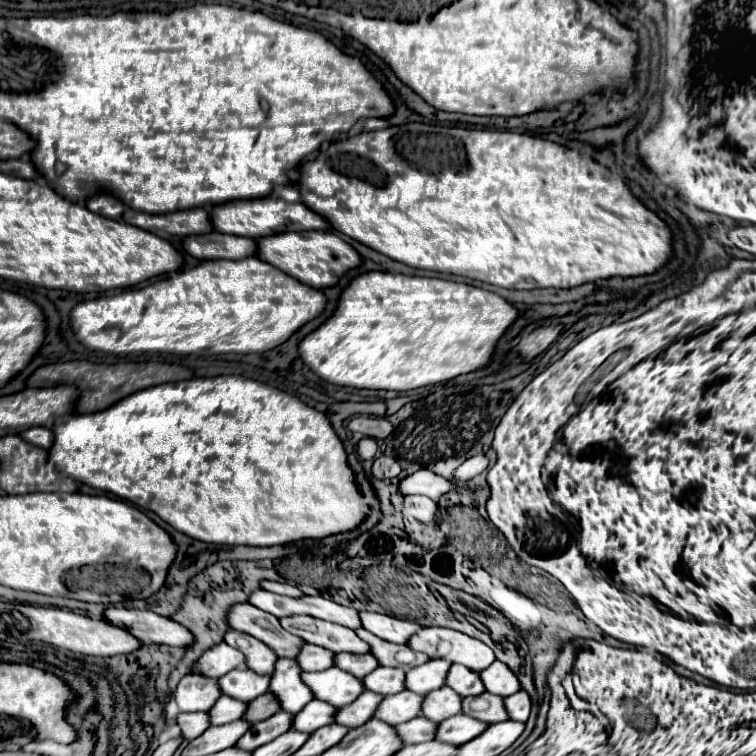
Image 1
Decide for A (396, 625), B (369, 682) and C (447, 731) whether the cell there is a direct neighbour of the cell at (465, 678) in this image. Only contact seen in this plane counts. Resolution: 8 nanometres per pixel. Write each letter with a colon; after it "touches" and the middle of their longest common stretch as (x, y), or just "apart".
A: apart
B: apart
C: apart

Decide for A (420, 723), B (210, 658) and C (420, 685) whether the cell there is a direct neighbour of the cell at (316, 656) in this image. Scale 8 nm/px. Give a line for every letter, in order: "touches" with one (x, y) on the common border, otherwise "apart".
A: apart
B: apart
C: apart

